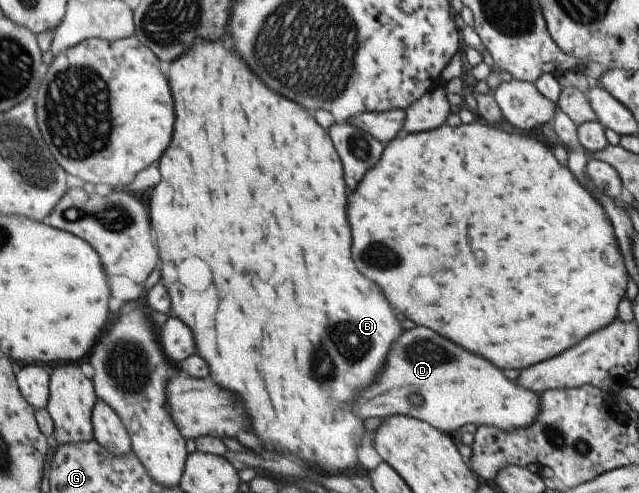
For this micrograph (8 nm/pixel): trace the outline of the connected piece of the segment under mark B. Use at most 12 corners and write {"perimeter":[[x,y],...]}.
{"perimeter":[[221,40],[169,64],[161,282],[251,430],[357,464],[401,326],[339,156]]}

